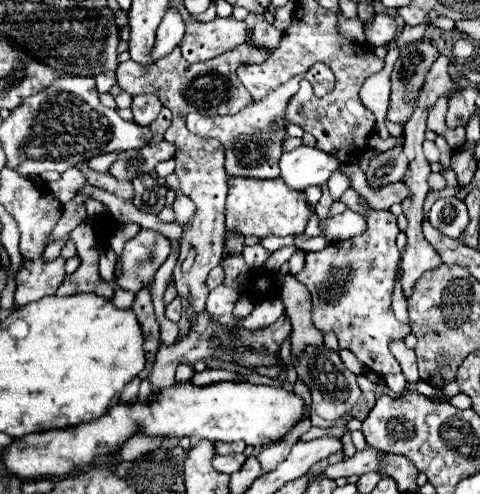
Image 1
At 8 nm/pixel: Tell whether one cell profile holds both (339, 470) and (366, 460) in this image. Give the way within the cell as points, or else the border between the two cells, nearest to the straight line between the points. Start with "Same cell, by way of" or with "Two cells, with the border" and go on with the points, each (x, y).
Same cell, by way of (352, 466)

